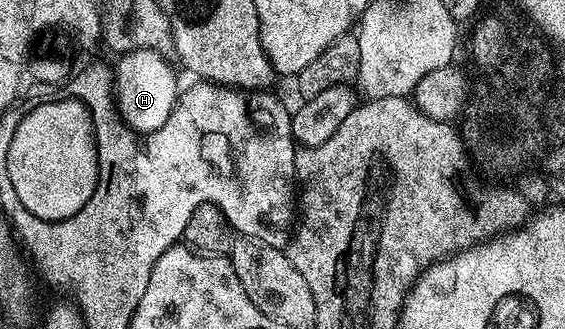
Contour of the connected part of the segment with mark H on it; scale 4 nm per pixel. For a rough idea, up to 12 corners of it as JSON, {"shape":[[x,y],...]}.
{"shape":[[153,49],[118,56],[119,116],[136,133],[161,129],[181,84]]}

